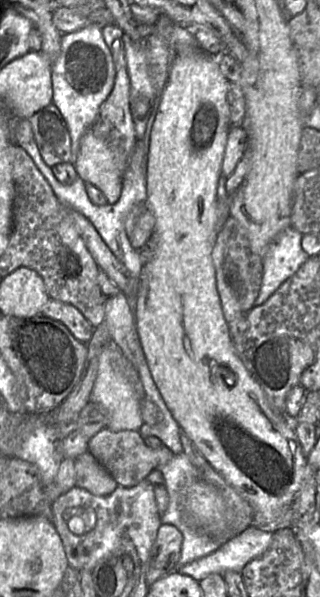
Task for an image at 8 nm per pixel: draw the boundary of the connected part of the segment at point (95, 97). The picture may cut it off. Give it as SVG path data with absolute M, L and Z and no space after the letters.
M89 23L80 31L61 35L61 49L52 64L52 103L66 122L71 139L74 164L82 136L95 122L102 104L107 100L115 80L115 65L109 47L104 41L102 27Z

